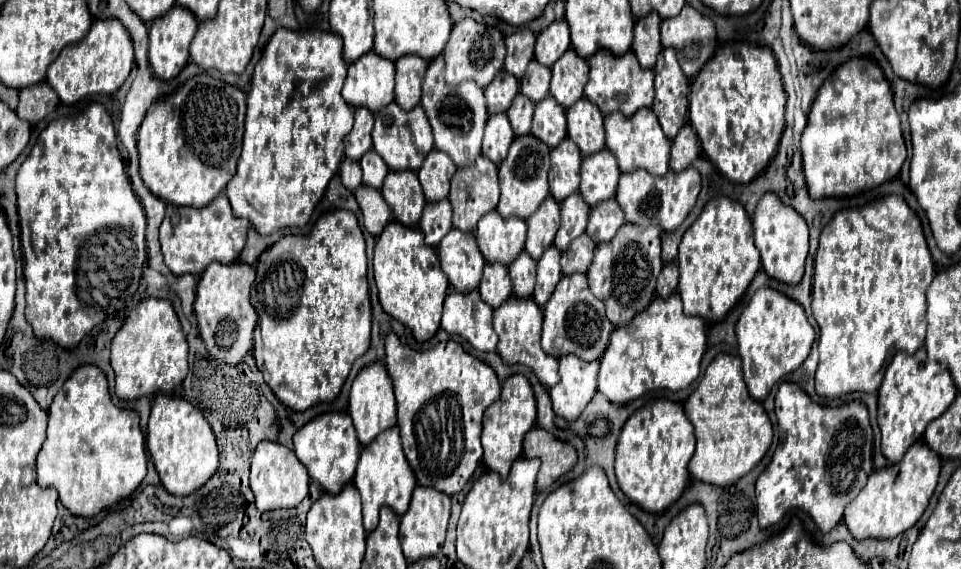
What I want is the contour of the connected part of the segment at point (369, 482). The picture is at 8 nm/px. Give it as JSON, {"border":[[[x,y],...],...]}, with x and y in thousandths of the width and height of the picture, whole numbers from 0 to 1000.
{"border":[[[415,750],[401,754],[396,764],[392,764],[392,772],[386,782],[378,786],[367,849],[378,877],[378,923],[382,933],[388,933],[392,926],[394,895],[399,888],[407,891],[411,905],[419,905],[424,898],[426,877],[428,877],[428,866],[430,866],[434,845],[432,845],[432,835],[419,800],[419,789],[417,789]]]}

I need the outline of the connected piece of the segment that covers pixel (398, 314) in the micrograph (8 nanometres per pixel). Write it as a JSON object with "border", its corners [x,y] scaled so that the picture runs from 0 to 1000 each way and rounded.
{"border":[[[407,388],[392,417],[388,473],[394,508],[394,529],[401,550],[426,575],[436,603],[446,599],[457,578],[459,540],[467,511],[467,497],[457,469],[455,441],[442,427],[442,413],[438,413],[436,402],[428,402],[413,388]]]}

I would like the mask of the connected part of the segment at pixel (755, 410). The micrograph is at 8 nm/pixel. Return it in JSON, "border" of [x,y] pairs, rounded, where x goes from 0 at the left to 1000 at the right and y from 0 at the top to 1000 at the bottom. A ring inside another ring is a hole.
{"border":[[[748,620],[734,649],[725,684],[713,705],[713,726],[723,750],[725,789],[717,810],[717,828],[725,845],[740,852],[763,852],[777,835],[800,793],[804,754],[792,708],[784,705],[773,659],[769,627]]]}

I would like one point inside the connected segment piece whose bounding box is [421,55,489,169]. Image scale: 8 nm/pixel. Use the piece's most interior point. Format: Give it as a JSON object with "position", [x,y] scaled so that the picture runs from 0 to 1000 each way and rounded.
{"position":[478,232]}

